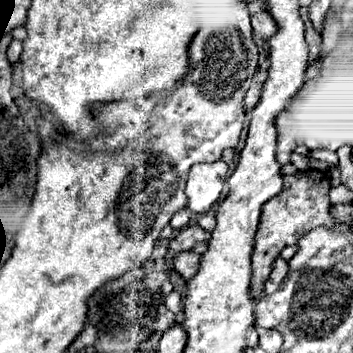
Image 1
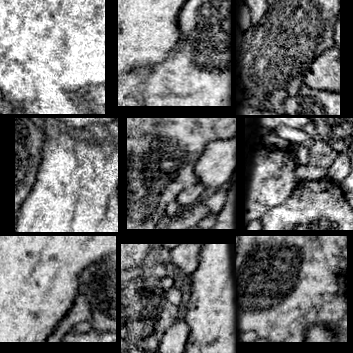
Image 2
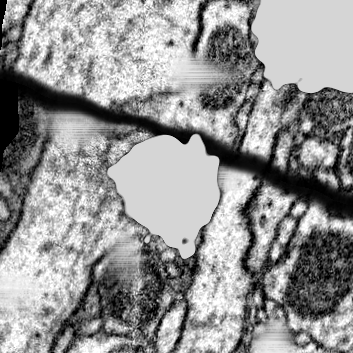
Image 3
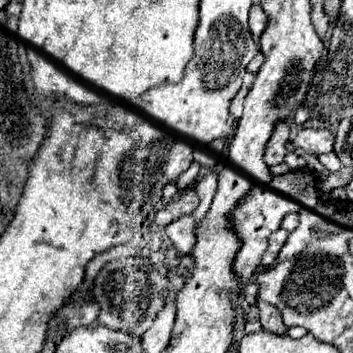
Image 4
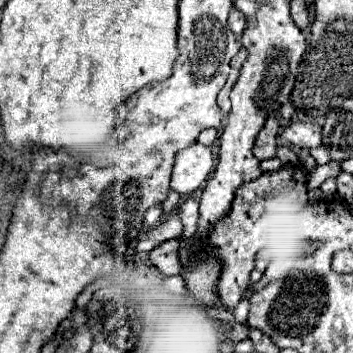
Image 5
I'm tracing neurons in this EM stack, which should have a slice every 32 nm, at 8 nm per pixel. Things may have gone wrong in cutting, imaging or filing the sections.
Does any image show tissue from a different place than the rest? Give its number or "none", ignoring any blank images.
none

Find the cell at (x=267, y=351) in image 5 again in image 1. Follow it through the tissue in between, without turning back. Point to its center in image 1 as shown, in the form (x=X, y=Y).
(x=271, y=340)

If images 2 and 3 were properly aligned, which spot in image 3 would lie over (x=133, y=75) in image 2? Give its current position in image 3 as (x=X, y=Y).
(x=149, y=101)

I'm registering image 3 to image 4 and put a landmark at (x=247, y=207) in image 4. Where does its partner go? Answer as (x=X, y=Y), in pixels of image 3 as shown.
(x=254, y=202)

